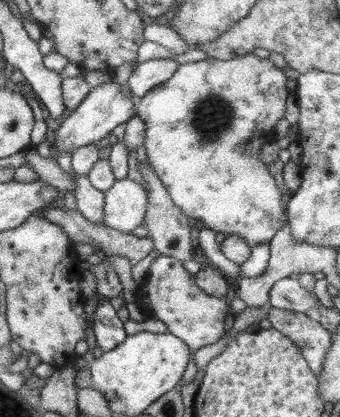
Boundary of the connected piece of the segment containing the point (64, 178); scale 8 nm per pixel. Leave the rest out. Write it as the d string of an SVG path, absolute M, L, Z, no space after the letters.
M29 145L23 150L26 155L26 165L32 167L45 183L56 187L58 191L73 193L76 183L71 176L64 172L55 159L42 157L37 153L36 147Z

